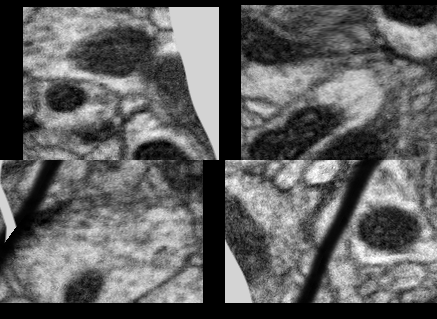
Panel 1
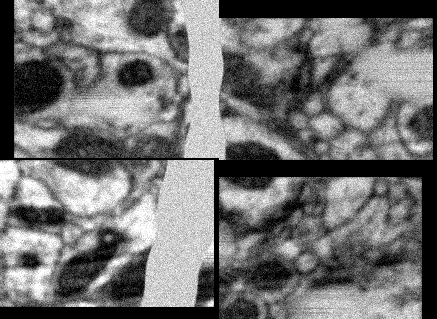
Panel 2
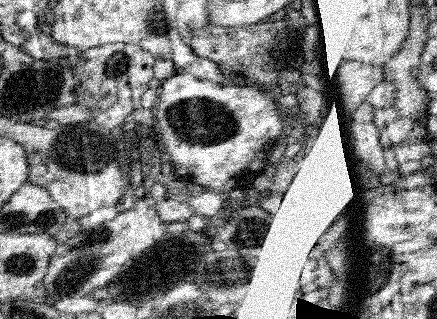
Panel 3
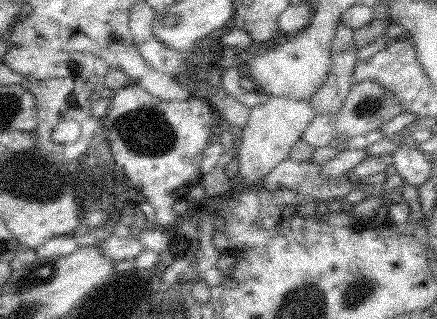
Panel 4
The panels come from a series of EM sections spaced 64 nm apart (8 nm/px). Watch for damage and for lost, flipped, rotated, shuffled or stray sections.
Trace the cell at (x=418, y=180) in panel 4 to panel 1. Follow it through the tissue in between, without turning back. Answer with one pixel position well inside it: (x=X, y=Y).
(x=409, y=277)

